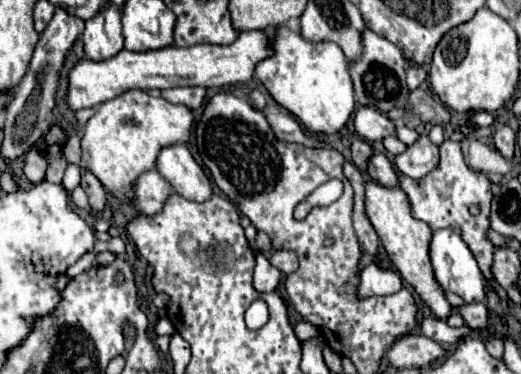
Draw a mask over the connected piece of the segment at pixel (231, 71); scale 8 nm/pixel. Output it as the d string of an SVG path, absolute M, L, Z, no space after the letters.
M261 30L241 32L231 46L215 44L195 44L187 48L165 46L159 50L131 52L121 50L107 60L89 60L81 58L69 72L69 86L65 102L69 110L93 108L105 100L111 100L131 88L175 88L175 86L203 86L203 88L221 88L237 82L247 82L253 76L255 64L267 56L267 36Z

